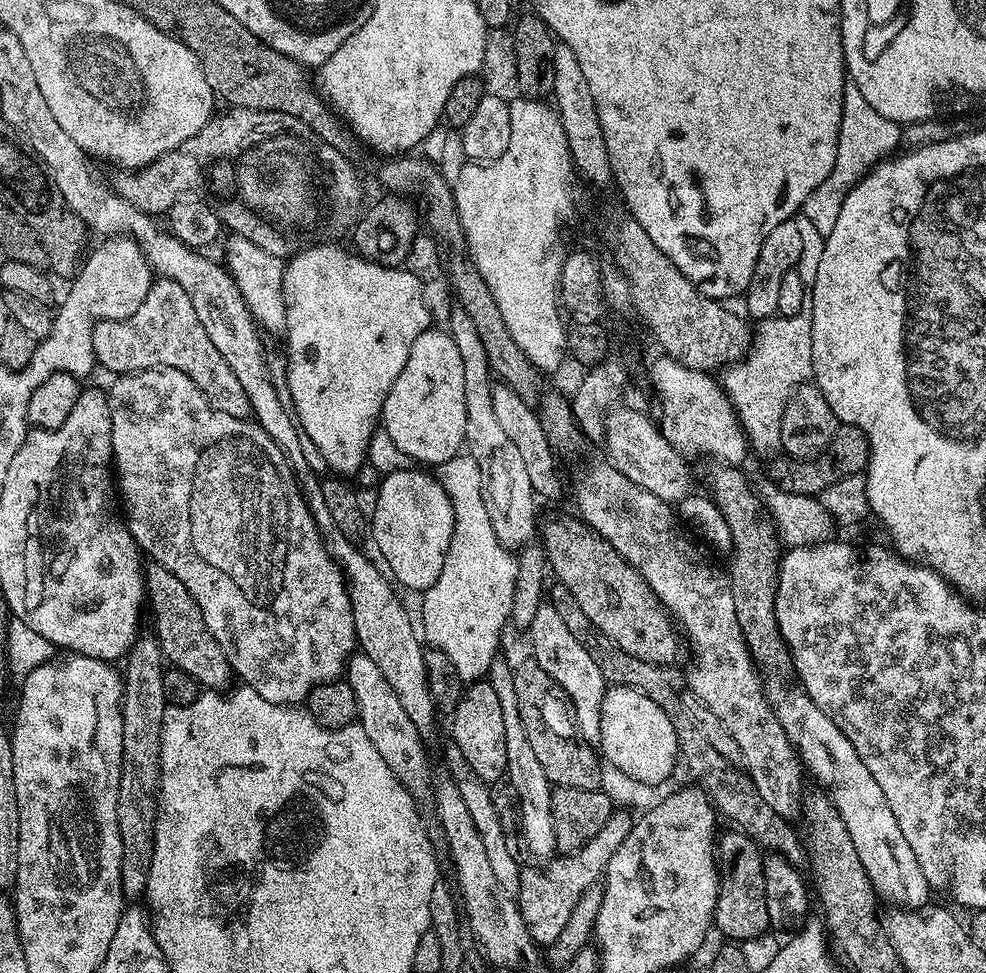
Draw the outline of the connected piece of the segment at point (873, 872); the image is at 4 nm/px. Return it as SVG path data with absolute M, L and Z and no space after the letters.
M769 683L766 693L807 775L821 784L817 785L832 799L842 822L846 822L850 842L854 842L858 862L862 862L862 870L866 870L873 892L877 897L884 899L885 896L889 905L923 909L930 895L926 874L922 874L922 866L918 866L918 858L914 858L914 850L910 850L898 826L898 818L894 818L894 810L890 810L878 782L874 782L870 770L866 770L866 764L858 758L850 738L846 738L846 734L842 734L842 730L838 730L838 726L834 726L834 722L830 722L830 718L826 718L826 714L822 714L822 710L818 710L799 687Z

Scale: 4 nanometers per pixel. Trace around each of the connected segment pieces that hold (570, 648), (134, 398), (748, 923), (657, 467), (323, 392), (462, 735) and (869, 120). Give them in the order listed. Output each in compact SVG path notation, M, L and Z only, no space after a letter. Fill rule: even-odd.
M550 602L540 605L533 624L526 629L526 636L532 643L531 659L536 660L538 666L542 666L542 670L546 670L546 674L552 677L570 701L579 735L588 742L599 741L606 681L602 670L598 670L598 662L594 662L594 658L586 654L586 646L582 646L582 642L578 642L578 638L574 638L574 634L566 630L562 614L558 614L558 610Z
M148 368L145 372L126 372L115 377L116 380L106 388L110 406L110 434L112 435L112 463L114 480L118 485L118 500L122 505L122 515L128 525L130 534L136 540L136 547L149 561L166 566L186 590L198 602L202 618L214 634L218 646L226 654L233 673L240 676L245 685L253 688L266 702L300 706L307 701L310 690L327 680L337 679L345 671L349 656L357 647L352 603L348 597L348 585L339 564L332 559L322 533L316 526L312 509L308 507L303 491L294 475L287 456L278 445L251 419L234 418L230 414L212 407L208 399L182 374L182 370L173 368Z
M728 830L718 840L720 889L716 899L714 924L732 942L763 936L769 931L772 919L766 910L766 882L764 881L765 853L745 832Z
M616 406L607 414L602 439L603 446L608 447L607 459L621 474L630 478L630 482L642 490L650 490L650 494L658 498L678 502L683 496L689 495L688 466L680 449L664 437L653 417L651 420L646 413L636 408L622 407Z
M321 242L313 244L307 248L301 248L295 256L291 257L284 266L284 294L285 294L285 326L286 336L288 336L288 360L286 364L286 371L288 373L288 395L287 399L290 401L291 411L294 413L295 419L298 421L299 427L302 429L303 435L306 437L307 443L320 451L320 456L333 468L333 473L339 474L341 477L351 477L351 472L356 472L360 467L365 467L368 459L368 444L372 441L373 432L377 431L378 421L381 419L384 411L384 403L386 402L386 394L390 394L390 386L394 386L394 378L398 378L398 374L402 374L402 366L406 364L406 358L410 358L410 346L414 346L414 342L418 338L418 334L427 332L430 325L433 323L433 317L429 311L429 301L424 298L425 285L420 282L418 278L405 271L403 267L387 268L385 264L378 264L375 260L365 258L363 255L357 254L355 251L349 250L347 252L344 248L339 248L336 242Z
M487 682L467 685L458 706L450 713L450 720L451 743L462 750L462 758L470 762L470 770L474 770L474 774L478 774L478 778L485 780L489 786L503 781L506 776L506 729L502 726L502 702L498 702L494 686Z
M851 82L844 85L842 98L842 122L838 130L838 142L834 154L834 170L822 182L822 186L814 186L810 190L810 198L806 198L802 216L808 219L807 227L817 232L820 238L828 236L830 230L838 223L838 213L842 210L842 202L846 202L846 194L861 180L875 164L891 157L901 147L902 128L890 118L882 118L866 98L862 98L862 90ZM897 147L897 148L896 148ZM896 148L896 149L895 149Z

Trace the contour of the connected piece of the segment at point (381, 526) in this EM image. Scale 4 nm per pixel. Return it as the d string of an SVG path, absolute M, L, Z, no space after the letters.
M411 467L401 468L398 472L387 473L381 479L384 481L376 492L376 509L370 512L370 532L372 528L372 540L381 558L388 563L387 571L394 580L396 575L395 583L405 584L420 594L425 588L434 586L434 582L438 582L438 574L442 574L442 562L446 562L446 550L454 534L454 506L450 506L450 498L435 475L428 473L427 476L424 472L412 471Z

